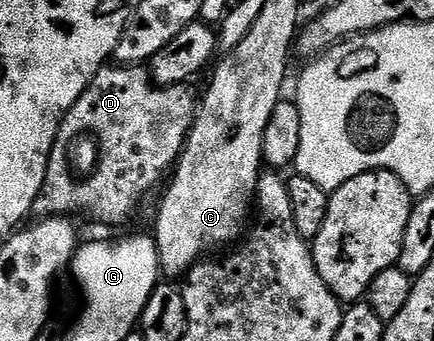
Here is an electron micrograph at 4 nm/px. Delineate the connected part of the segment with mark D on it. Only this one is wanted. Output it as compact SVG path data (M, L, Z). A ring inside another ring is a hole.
M121 63L111 64L109 67L103 67L101 71L94 77L94 81L86 90L84 95L80 95L80 99L76 99L74 106L66 112L66 117L62 121L62 125L58 128L58 137L54 141L54 146L50 152L48 159L48 167L44 175L44 183L40 187L40 195L36 195L34 200L34 207L32 210L35 218L41 219L43 217L70 217L79 213L82 217L87 217L90 221L99 221L102 225L122 225L138 208L142 205L142 200L157 187L158 184L163 184L162 176L169 174L171 170L177 166L178 158L182 156L182 151L186 147L186 137L190 133L190 129L194 126L194 119L200 104L199 98L194 97L194 93L190 90L189 84L185 85L156 85L154 78L150 76L149 68L142 65L124 65ZM89 135L98 144L98 164L91 172L79 179L76 176L76 170L71 164L71 150L72 146L79 138L85 138Z

